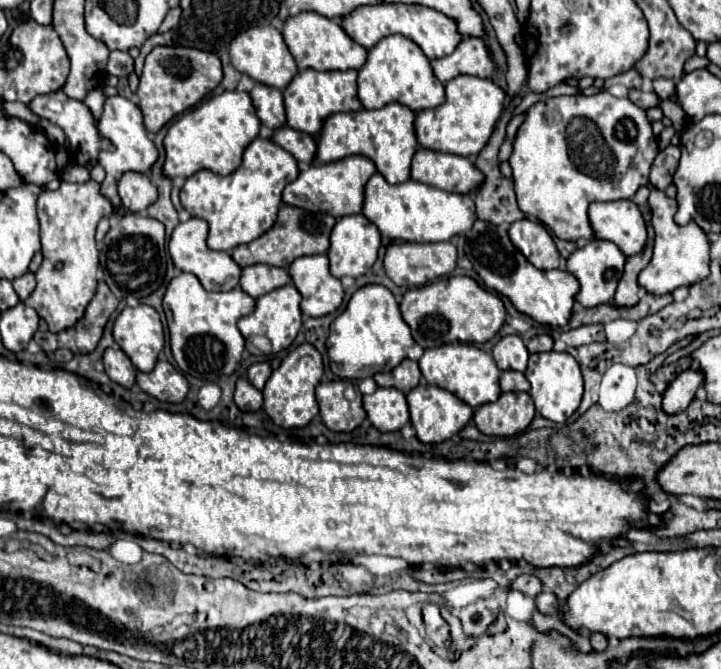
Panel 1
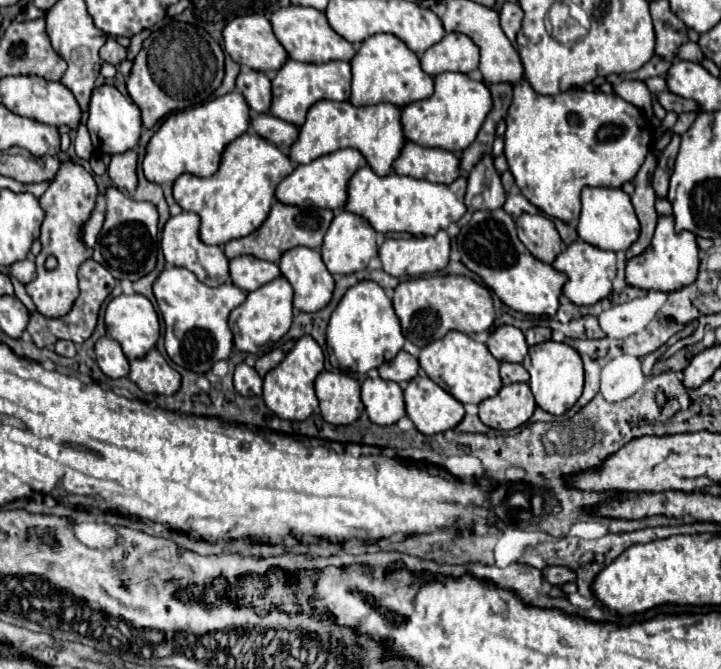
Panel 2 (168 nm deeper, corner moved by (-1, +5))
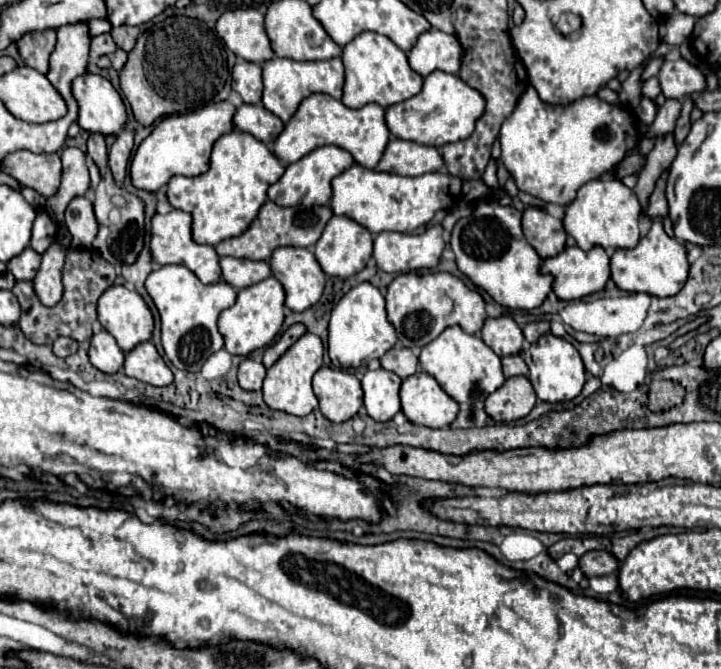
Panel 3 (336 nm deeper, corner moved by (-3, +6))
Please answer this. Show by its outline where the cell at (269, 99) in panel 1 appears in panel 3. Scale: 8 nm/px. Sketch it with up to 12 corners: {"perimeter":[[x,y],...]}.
{"perimeter":[[236,63],[232,89],[244,103],[262,103],[262,67]]}

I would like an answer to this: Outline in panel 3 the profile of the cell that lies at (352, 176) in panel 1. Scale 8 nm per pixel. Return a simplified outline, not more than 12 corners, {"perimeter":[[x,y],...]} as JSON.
{"perimeter":[[336,145],[288,165],[268,197],[282,207],[328,205],[330,179],[354,165]]}

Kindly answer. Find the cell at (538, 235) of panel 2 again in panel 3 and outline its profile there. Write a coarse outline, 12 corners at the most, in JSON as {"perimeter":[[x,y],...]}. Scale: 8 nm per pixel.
{"perimeter":[[538,207],[522,217],[526,241],[542,259],[566,245],[560,219]]}

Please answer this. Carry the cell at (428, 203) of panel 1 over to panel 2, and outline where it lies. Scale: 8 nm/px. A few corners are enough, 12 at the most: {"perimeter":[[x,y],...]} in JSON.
{"perimeter":[[466,178],[348,180],[344,210],[376,232],[432,236],[466,214]]}

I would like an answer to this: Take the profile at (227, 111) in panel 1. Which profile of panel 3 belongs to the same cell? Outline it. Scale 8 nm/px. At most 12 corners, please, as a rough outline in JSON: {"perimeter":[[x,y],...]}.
{"perimeter":[[230,101],[164,117],[130,163],[134,187],[210,169],[234,131]]}

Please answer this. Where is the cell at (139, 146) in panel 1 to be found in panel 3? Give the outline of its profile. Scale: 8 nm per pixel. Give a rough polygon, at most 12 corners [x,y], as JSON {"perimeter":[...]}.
{"perimeter":[[76,77],[78,125],[108,137],[126,127],[124,101],[108,79]]}

